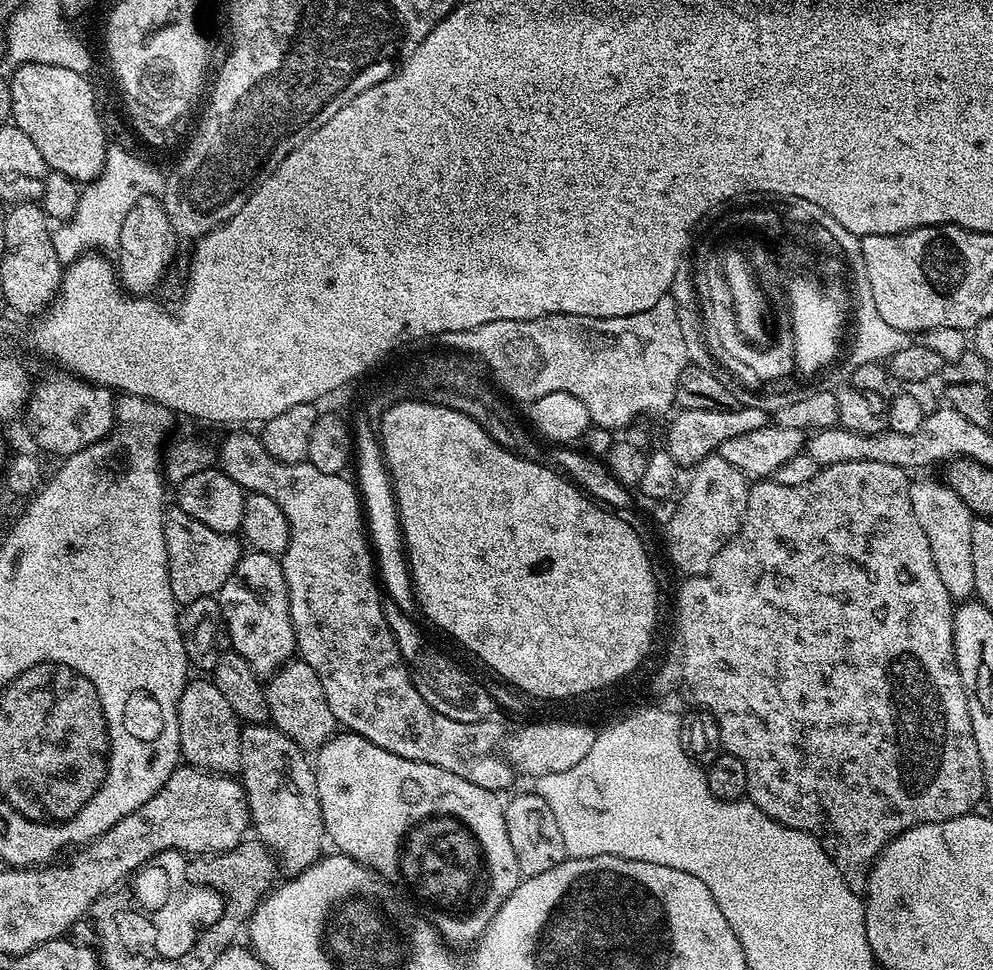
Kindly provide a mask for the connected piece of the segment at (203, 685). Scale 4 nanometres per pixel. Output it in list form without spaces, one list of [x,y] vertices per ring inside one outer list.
[[[211,679],[185,683],[178,702],[180,755],[191,767],[213,774],[236,774],[240,771],[242,721],[234,714],[226,694]]]

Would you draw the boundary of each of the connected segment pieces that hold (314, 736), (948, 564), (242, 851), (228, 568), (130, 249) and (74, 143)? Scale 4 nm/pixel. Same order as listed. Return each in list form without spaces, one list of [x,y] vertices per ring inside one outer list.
[[[299,658],[289,660],[267,681],[266,691],[271,723],[279,732],[292,739],[298,747],[316,750],[332,739],[338,728],[336,719],[326,702],[322,682],[318,682],[318,674],[310,670],[305,660]]]
[[[943,479],[916,480],[908,486],[910,506],[914,506],[914,518],[930,542],[930,554],[934,554],[934,570],[942,578],[942,586],[952,595],[953,601],[968,602],[973,599],[974,586],[974,546],[970,546],[970,534],[974,523],[974,513],[966,502]]]
[[[259,838],[245,839],[237,848],[219,854],[190,854],[190,870],[200,872],[204,884],[208,886],[210,898],[216,896],[216,904],[220,912],[214,922],[216,928],[208,932],[202,940],[212,940],[218,936],[226,936],[226,943],[231,945],[237,939],[237,932],[247,925],[251,915],[260,905],[261,900],[273,891],[277,883],[278,865],[276,857]]]
[[[179,506],[165,507],[164,537],[170,590],[174,594],[177,605],[180,606],[198,602],[198,598],[216,596],[226,582],[226,578],[234,574],[242,555],[241,541],[235,535],[210,530],[210,526],[202,526],[198,518],[190,518],[190,514],[186,514],[186,510],[182,510]]]
[[[143,196],[130,208],[122,222],[116,247],[117,277],[131,295],[147,295],[159,282],[174,252],[174,233],[163,201],[156,196]]]
[[[23,64],[18,66],[10,76],[11,119],[16,127],[22,130],[22,134],[30,137],[30,142],[34,142],[34,146],[38,146],[38,151],[51,171],[66,174],[66,178],[75,180],[81,186],[87,186],[100,177],[110,147],[105,136],[106,126],[100,121],[100,112],[96,109],[96,92],[88,79],[85,73],[66,70],[66,66],[45,64]]]

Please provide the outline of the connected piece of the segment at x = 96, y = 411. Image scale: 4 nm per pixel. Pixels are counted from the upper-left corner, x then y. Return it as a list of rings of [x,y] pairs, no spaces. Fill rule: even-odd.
[[[56,370],[53,376],[38,381],[36,389],[31,389],[26,400],[28,428],[37,446],[45,448],[52,456],[67,458],[106,439],[118,420],[114,404],[112,408],[112,396],[109,389],[93,386],[89,381],[63,370]]]

